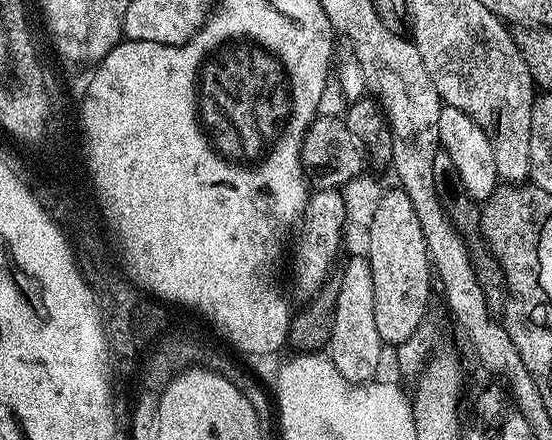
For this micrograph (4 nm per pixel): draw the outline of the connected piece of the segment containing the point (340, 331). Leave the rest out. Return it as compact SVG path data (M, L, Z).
M370 262L351 263L343 275L343 288L338 288L335 297L335 324L331 330L329 358L352 385L363 385L376 378L375 370L383 359L385 344L377 333L377 305Z

